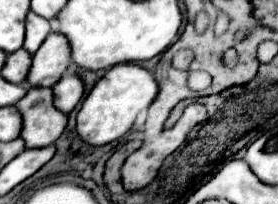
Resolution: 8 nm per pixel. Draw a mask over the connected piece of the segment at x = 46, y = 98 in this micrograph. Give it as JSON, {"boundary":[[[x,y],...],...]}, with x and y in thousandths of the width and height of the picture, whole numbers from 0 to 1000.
{"boundary":[[[108,431],[101,461],[65,490],[58,529],[79,559],[72,676],[94,696],[94,725],[165,725],[194,706],[237,627],[237,559],[187,510],[187,431]]]}

